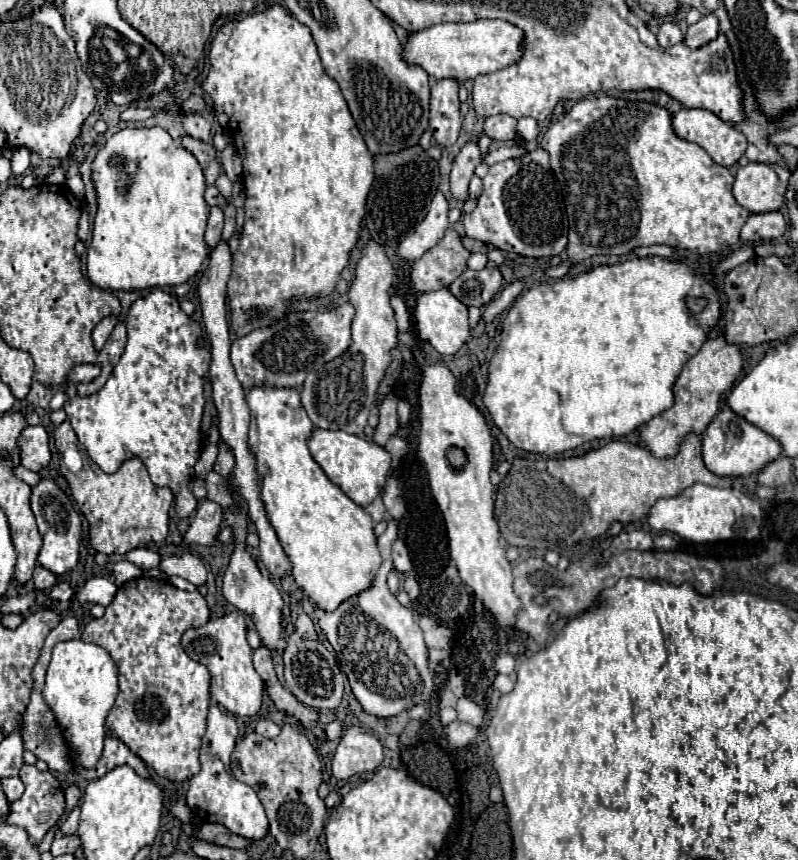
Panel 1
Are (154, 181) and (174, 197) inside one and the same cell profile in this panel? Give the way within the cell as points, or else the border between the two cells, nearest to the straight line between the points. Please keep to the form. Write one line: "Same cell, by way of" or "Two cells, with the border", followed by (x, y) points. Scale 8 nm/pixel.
Same cell, by way of (167, 182)

